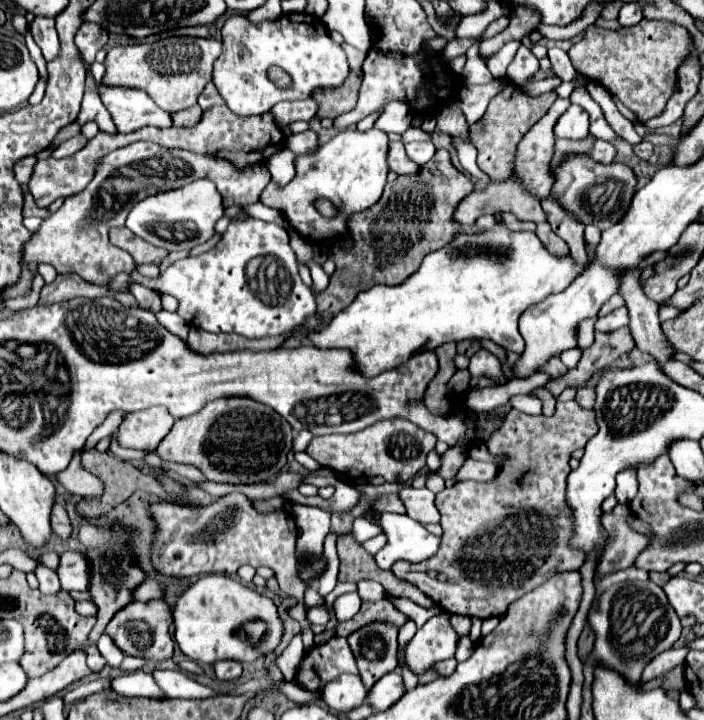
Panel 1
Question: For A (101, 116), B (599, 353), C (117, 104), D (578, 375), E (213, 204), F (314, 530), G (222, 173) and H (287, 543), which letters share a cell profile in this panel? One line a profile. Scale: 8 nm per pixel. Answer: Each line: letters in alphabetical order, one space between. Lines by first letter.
A
B D
C
E
F
G
H

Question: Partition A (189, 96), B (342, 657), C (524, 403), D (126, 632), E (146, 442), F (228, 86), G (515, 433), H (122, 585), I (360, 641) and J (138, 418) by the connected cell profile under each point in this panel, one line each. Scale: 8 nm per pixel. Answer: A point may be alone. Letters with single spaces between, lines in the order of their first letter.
A
B
C
D
E J
F
G
H
I

